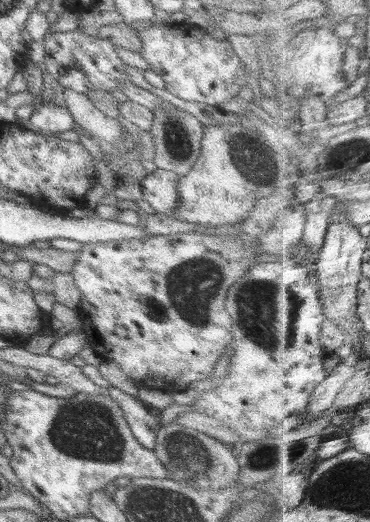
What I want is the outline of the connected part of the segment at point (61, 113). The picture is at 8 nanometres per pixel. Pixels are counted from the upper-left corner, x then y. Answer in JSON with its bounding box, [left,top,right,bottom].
[28,102,76,136]

